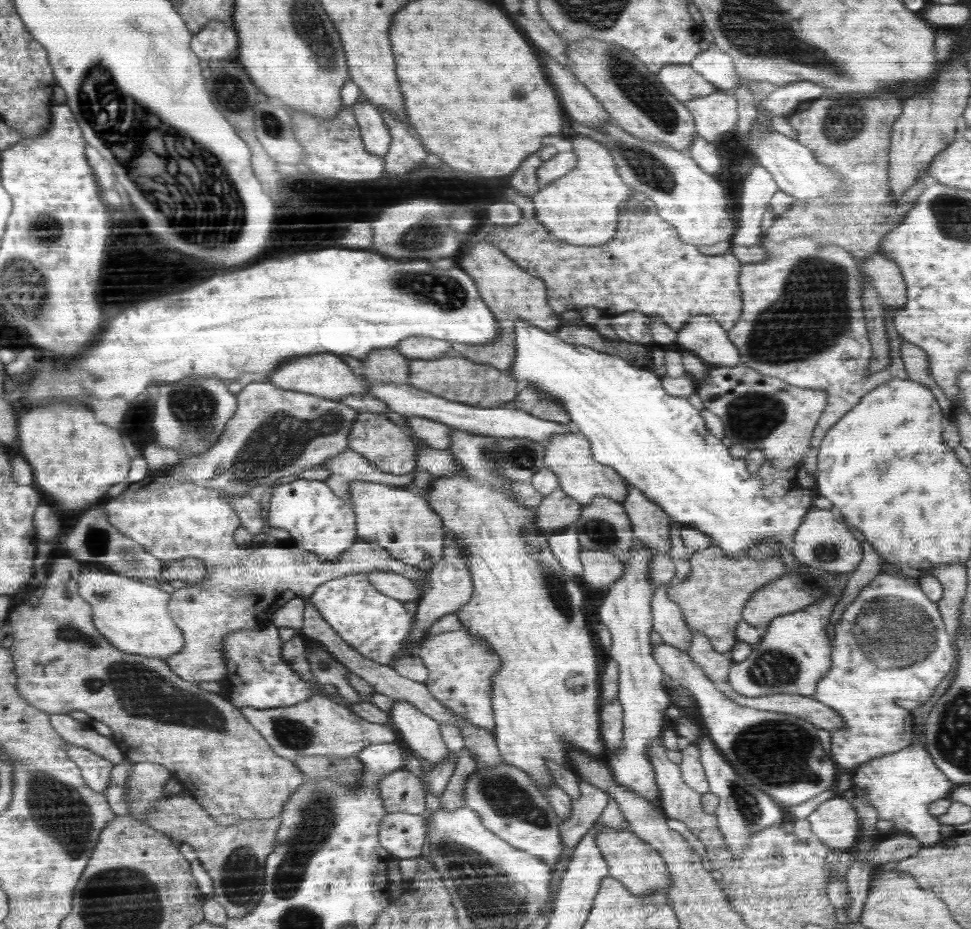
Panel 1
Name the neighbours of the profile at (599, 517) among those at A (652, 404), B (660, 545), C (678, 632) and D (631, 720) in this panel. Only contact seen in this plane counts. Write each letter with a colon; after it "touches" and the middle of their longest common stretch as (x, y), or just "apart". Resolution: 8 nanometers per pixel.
A: apart
B: touches (629, 520)
C: apart
D: touches (631, 550)

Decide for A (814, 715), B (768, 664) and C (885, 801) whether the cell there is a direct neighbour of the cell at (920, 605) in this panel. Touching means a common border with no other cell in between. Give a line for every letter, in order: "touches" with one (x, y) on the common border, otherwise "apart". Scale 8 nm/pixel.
A: touches (833, 709)
B: touches (828, 669)
C: touches (883, 754)

